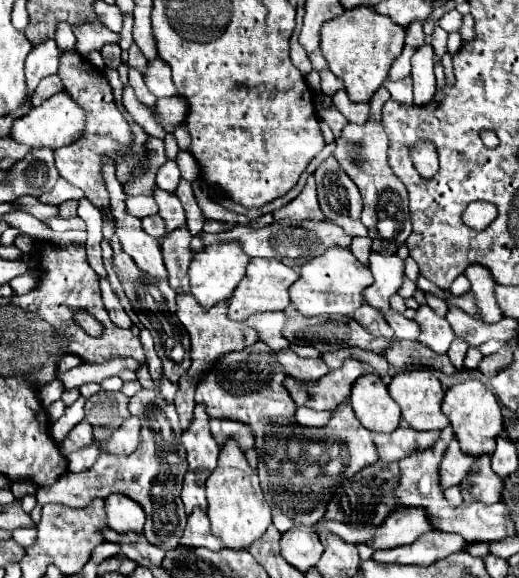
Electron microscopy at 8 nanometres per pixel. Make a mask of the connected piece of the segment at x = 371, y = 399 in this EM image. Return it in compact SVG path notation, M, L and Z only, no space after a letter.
M375 373L357 379L349 403L361 425L369 431L391 433L399 427L399 405L389 397L387 385Z

